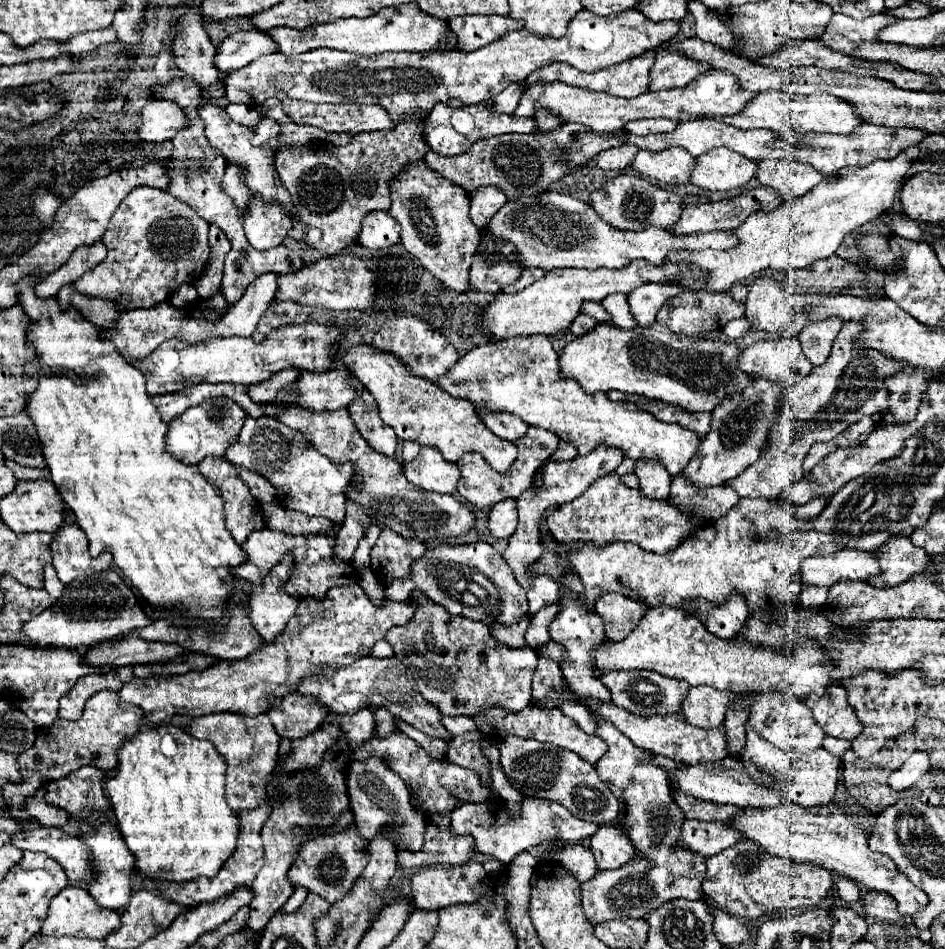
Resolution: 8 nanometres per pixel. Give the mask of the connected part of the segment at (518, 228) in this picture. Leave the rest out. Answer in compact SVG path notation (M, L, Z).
M544 192L532 200L510 200L496 214L496 220L486 228L494 236L516 244L522 264L526 268L626 268L632 260L646 260L654 266L662 266L670 252L678 250L728 250L736 248L738 238L732 232L698 232L688 236L678 236L670 230L648 226L642 230L618 230L604 220L596 210L568 194Z

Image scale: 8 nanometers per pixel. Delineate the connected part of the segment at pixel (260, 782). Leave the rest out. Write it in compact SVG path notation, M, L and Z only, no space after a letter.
M232 712L228 714L212 714L212 716L200 716L194 718L184 726L188 734L194 738L204 738L214 744L214 748L220 752L220 756L226 762L226 800L232 812L240 812L246 808L256 808L264 802L264 786L268 776L272 774L272 768L276 766L278 756L278 744L280 736L274 730L268 714L264 716L236 716Z

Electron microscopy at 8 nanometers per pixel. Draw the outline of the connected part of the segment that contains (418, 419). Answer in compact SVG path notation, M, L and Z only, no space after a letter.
M354 346L348 354L342 356L342 362L350 372L356 374L356 378L376 398L378 408L380 408L380 418L384 420L384 424L394 428L394 432L398 434L400 440L414 440L420 446L432 446L432 448L440 450L440 454L448 462L458 462L462 458L462 454L476 452L500 474L508 472L508 468L514 464L514 460L518 456L516 444L508 444L506 440L496 440L496 436L492 436L492 432L486 432L482 420L478 420L478 416L476 416L476 410L472 410L472 404L468 404L466 400L456 400L452 396L446 396L446 392L440 392L440 388L436 388L430 380L420 380L420 378L412 376L408 370L404 370L404 364L400 364L398 360L392 360L392 356L376 352L372 346Z

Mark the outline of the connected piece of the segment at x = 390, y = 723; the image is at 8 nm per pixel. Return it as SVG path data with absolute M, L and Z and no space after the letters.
M378 708L374 712L374 718L378 720L376 722L376 734L378 736L388 736L388 732L400 732L396 726L394 726L394 716L388 714L388 712L382 712L384 708Z

